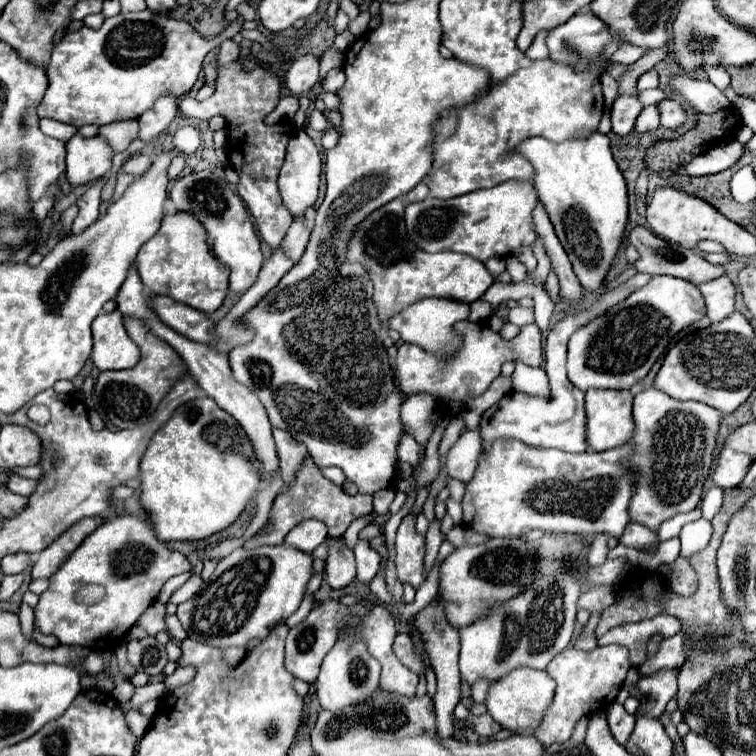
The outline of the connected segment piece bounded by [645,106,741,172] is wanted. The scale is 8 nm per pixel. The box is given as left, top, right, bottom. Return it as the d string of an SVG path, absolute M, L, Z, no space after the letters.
M735 106L731 108L723 108L711 116L705 114L697 114L697 124L693 130L689 130L687 134L683 134L681 138L675 140L657 140L647 148L645 154L645 166L653 172L679 172L679 166L687 164L689 160L693 160L695 156L699 156L701 152L705 152L707 146L711 144L719 144L725 140L725 122L729 122L731 126L741 126L739 120L739 110Z

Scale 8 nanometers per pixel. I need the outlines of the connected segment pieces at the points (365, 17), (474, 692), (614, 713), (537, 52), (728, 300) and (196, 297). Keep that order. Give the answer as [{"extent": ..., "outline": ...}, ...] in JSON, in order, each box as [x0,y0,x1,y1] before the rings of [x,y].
[{"extent":[348,11,371,38],"outline":[[[368,11],[360,12],[358,17],[350,21],[348,24],[348,28],[350,32],[356,37],[359,38],[359,36],[362,36],[363,34],[366,34],[368,31],[368,26],[370,22],[371,16]]]},{"extent":[471,680,487,702],"outline":[[[477,680],[477,684],[471,686],[471,696],[475,702],[485,702],[485,696],[487,696],[487,680]]]},{"extent":[607,702,635,746],"outline":[[[613,702],[609,708],[607,708],[607,722],[609,722],[609,730],[613,734],[613,738],[625,746],[627,744],[627,738],[631,736],[633,732],[633,726],[635,726],[635,716],[629,714],[623,704],[617,704]]]},{"extent":[525,32,549,60],"outline":[[[539,32],[535,36],[535,42],[531,44],[531,48],[525,54],[529,58],[533,58],[533,60],[545,60],[545,58],[549,58],[549,52],[547,52],[547,46],[545,46],[545,38],[547,38],[547,32]]]},{"extent":[699,276,735,322],"outline":[[[727,276],[699,284],[699,290],[705,298],[707,318],[711,322],[721,322],[731,312],[735,312],[735,288]]]},{"extent":[137,212,229,314],"outline":[[[173,212],[161,220],[157,234],[141,246],[137,254],[137,272],[145,288],[153,294],[165,294],[205,314],[215,312],[227,296],[229,268],[209,252],[205,226],[189,212]]]}]

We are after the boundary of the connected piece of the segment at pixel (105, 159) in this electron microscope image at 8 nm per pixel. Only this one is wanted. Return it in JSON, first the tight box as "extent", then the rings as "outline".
{"extent":[67,134,113,186],"outline":[[[75,134],[67,144],[67,182],[85,186],[111,170],[113,150],[99,138],[83,138]]]}

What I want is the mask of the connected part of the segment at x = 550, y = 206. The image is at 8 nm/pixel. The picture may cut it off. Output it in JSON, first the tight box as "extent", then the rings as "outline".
{"extent":[517,132,627,290],"outline":[[[591,132],[587,138],[561,144],[545,138],[527,138],[517,146],[517,152],[527,156],[535,168],[533,186],[573,264],[573,272],[587,290],[597,290],[611,266],[627,224],[627,216],[617,218],[619,212],[623,216],[623,206],[627,208],[627,186],[611,156],[609,138],[601,132]]]}

